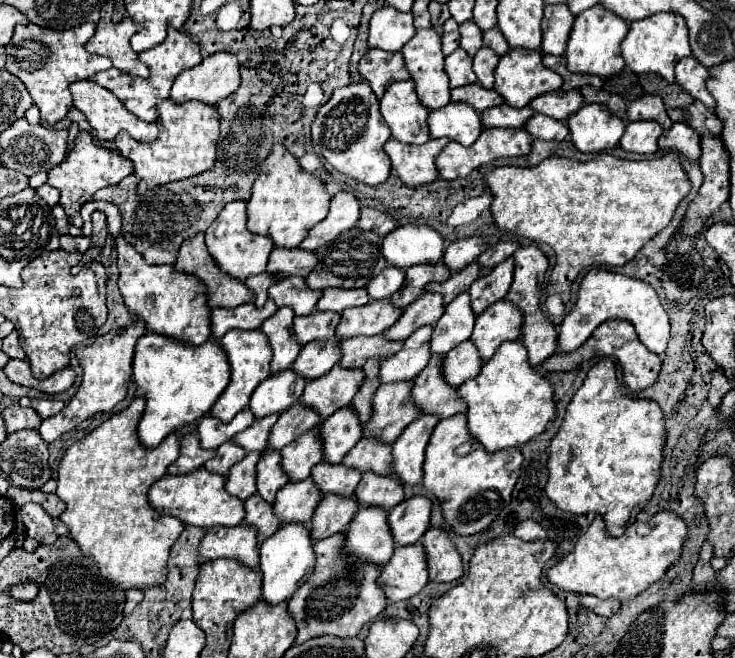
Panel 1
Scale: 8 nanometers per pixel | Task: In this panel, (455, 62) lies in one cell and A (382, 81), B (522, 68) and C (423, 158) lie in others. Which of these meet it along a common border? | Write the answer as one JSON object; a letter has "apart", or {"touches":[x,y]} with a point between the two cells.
{"A":"apart","B":"apart","C":"apart"}

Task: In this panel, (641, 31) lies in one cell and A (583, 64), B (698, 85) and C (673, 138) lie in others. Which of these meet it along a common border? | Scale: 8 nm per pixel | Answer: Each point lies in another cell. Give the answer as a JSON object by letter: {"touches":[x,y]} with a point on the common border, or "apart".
{"A":{"touches":[620,46]},"B":{"touches":[676,64]},"C":"apart"}

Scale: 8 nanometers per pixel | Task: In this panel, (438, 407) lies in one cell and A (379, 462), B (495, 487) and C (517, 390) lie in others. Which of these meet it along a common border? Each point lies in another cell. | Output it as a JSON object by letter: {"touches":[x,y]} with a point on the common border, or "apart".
{"A":"apart","B":{"touches":[452,415]},"C":{"touches":[462,398]}}

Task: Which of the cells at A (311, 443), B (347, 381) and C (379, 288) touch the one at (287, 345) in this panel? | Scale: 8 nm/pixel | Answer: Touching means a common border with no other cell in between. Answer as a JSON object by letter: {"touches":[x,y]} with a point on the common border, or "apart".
{"A":"apart","B":"apart","C":"apart"}

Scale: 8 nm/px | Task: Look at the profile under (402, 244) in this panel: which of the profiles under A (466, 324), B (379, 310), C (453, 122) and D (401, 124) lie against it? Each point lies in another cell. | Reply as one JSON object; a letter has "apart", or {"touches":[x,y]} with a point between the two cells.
{"A":"apart","B":"apart","C":"apart","D":"apart"}

